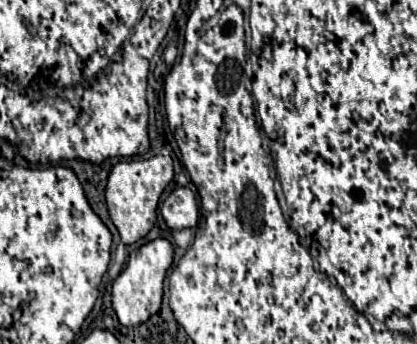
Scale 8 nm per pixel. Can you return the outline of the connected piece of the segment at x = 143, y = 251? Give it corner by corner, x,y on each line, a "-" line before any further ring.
167,239
149,241
129,255
125,269
113,281
113,309
121,325
125,327
139,325
159,311
159,305
163,299
163,279
171,263
173,263
173,245

